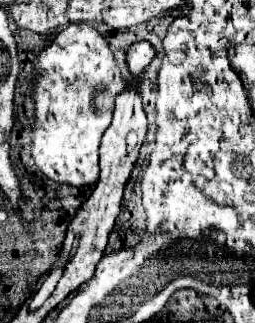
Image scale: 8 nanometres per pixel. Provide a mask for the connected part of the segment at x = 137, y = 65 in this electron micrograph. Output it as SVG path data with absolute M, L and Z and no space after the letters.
M135 42L131 44L131 48L127 50L127 62L129 62L129 68L135 76L141 76L145 66L151 62L151 58L155 56L155 50L149 42Z

